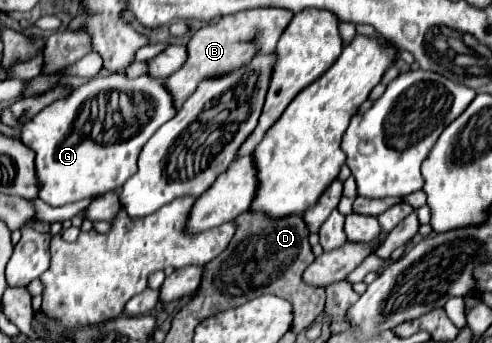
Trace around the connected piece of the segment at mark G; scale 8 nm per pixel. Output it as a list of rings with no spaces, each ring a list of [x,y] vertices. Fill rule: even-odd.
[[[96,76],[66,98],[48,104],[22,126],[24,144],[36,152],[36,174],[42,184],[40,198],[50,206],[64,206],[68,202],[94,198],[114,188],[122,188],[124,182],[138,170],[136,160],[142,146],[174,114],[176,108],[172,94],[166,88],[166,78],[152,76]],[[92,102],[96,102],[96,108],[108,108],[108,104],[124,104],[126,114],[120,122],[120,142],[96,142],[86,132],[86,124],[92,120],[90,114],[86,114],[86,108]]]

